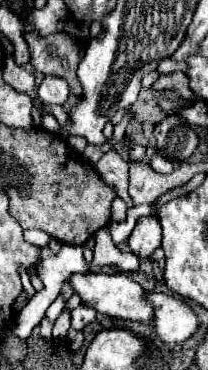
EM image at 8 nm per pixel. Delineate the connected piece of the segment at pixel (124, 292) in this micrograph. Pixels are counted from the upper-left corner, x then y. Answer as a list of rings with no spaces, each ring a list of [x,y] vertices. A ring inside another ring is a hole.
[[[74,273],[68,277],[70,287],[76,295],[80,295],[82,305],[88,305],[92,309],[96,309],[98,313],[110,315],[110,317],[118,317],[118,319],[132,319],[132,321],[142,321],[148,323],[150,315],[154,313],[152,307],[144,301],[144,291],[142,287],[132,281],[128,275],[124,273]]]

